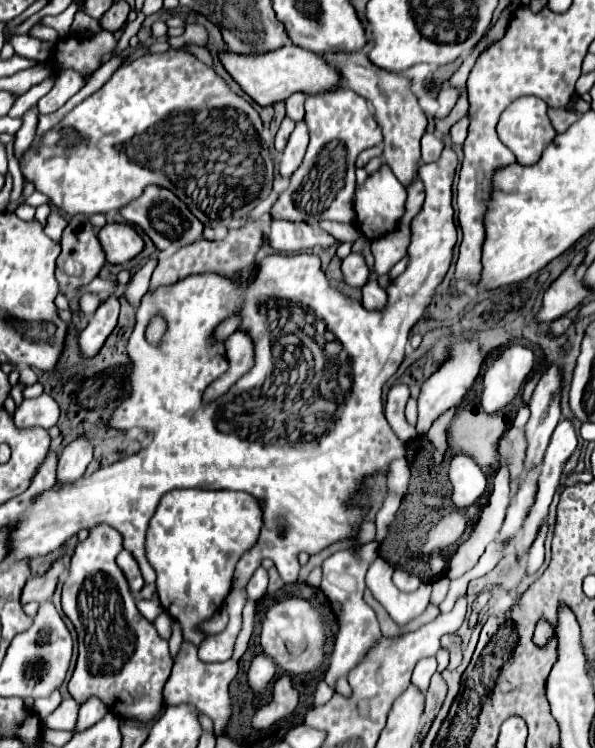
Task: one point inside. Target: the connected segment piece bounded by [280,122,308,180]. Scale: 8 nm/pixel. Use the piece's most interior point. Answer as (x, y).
(292, 158)

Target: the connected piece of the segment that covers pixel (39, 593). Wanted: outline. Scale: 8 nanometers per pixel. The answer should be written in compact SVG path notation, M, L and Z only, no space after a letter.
M56 560L50 568L50 572L46 572L44 576L32 576L28 578L24 590L22 590L22 596L20 596L20 604L28 604L28 602L46 602L46 598L52 596L54 588L56 588L56 582L58 582L58 576L60 572L64 570L64 562L62 560Z

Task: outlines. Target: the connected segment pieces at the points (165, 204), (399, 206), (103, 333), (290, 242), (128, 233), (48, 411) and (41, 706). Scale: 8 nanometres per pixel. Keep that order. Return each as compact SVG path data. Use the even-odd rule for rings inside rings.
M148 186L144 196L130 202L130 206L122 208L120 214L126 218L126 222L142 228L158 250L182 248L186 244L192 244L198 238L202 238L202 230L204 230L202 222L194 214L190 214L186 204L176 194L172 194L166 188L158 188L158 186Z
M384 164L378 172L370 174L368 180L356 190L356 214L358 214L358 228L360 232L376 240L380 236L386 236L398 228L398 222L402 220L406 212L406 186L394 178L394 172Z
M108 296L106 300L102 300L100 308L90 318L90 324L80 334L80 350L82 350L82 354L94 356L102 348L104 340L108 338L108 334L116 326L118 312L120 312L118 296Z
M274 220L270 226L268 240L274 250L294 254L298 250L312 250L312 248L332 248L340 244L332 234L328 232L316 232L314 226L308 222L282 222Z
M106 224L96 236L110 264L124 264L144 248L140 234L130 224Z
M42 394L32 400L24 400L14 414L14 424L20 428L44 428L50 430L58 422L58 404L52 396Z
M54 692L50 698L40 698L40 700L36 700L36 702L34 702L34 712L36 712L36 716L40 718L42 730L46 730L46 724L44 724L46 716L48 716L50 712L54 712L54 710L56 710L56 706L60 706L60 702L62 702L60 692Z

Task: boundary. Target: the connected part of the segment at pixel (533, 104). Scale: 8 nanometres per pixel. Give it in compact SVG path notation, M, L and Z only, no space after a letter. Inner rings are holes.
M524 96L524 98L514 100L502 112L500 122L498 122L498 138L502 140L502 144L506 144L514 152L518 164L522 166L538 162L544 148L554 140L554 136L556 136L556 130L548 118L548 104L536 96Z

